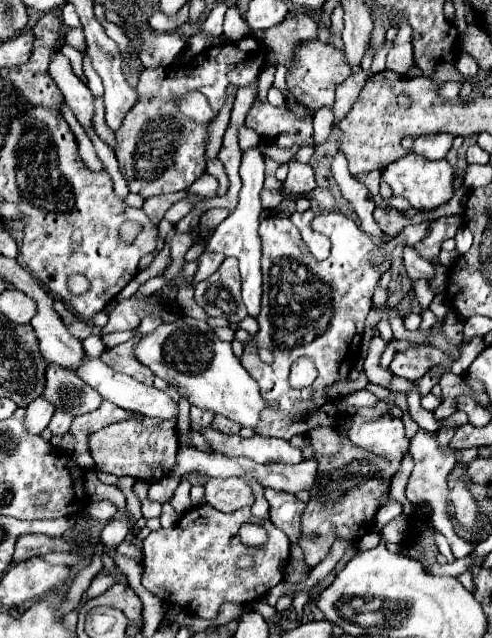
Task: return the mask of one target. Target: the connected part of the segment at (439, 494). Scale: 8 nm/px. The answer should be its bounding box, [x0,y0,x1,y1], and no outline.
[407,429,473,559]

